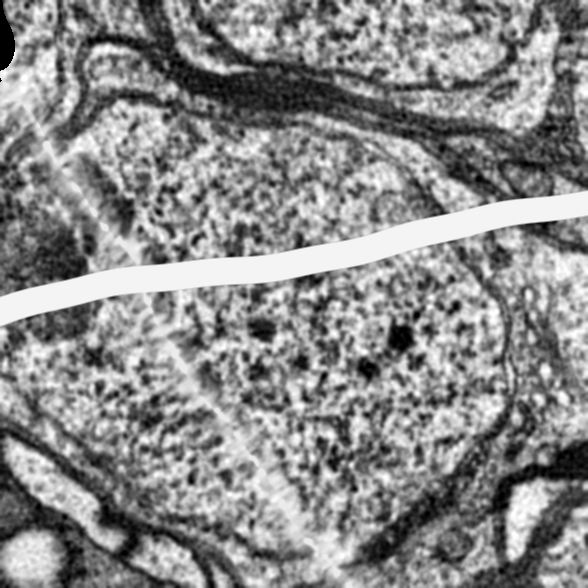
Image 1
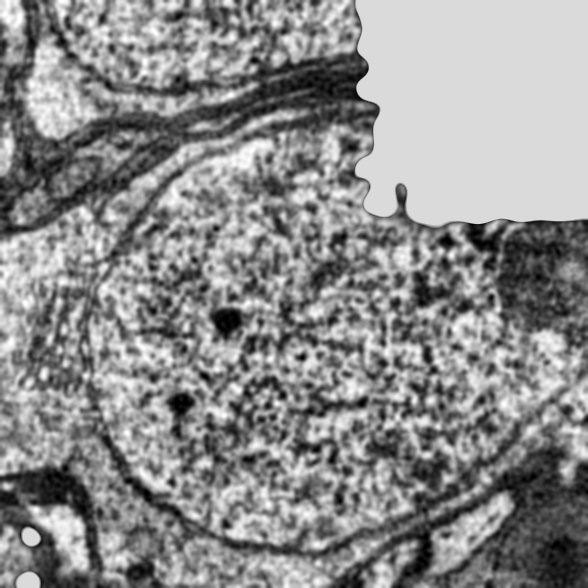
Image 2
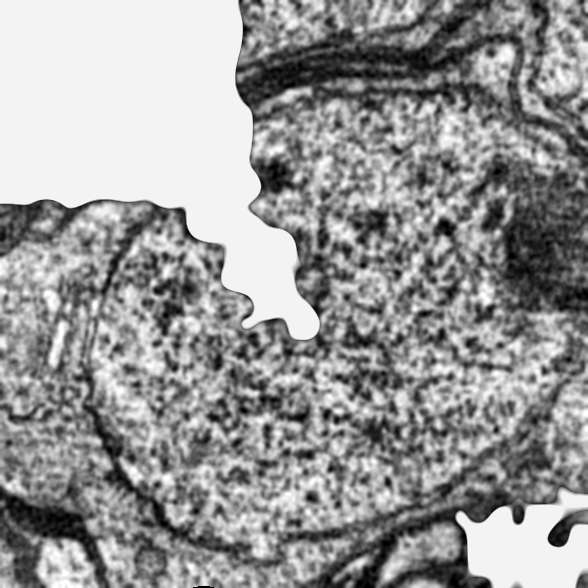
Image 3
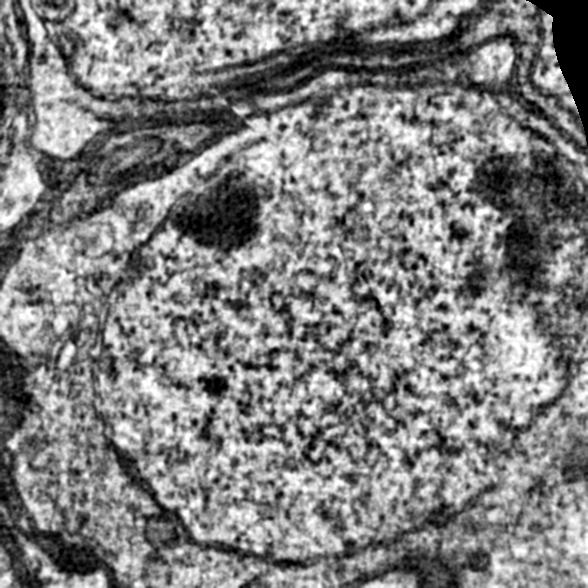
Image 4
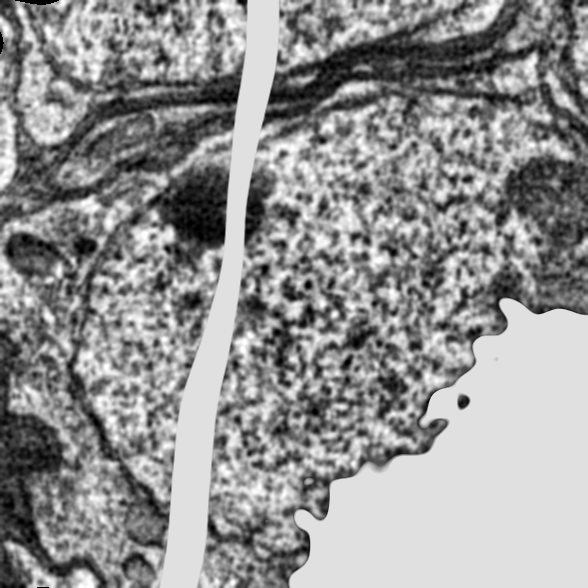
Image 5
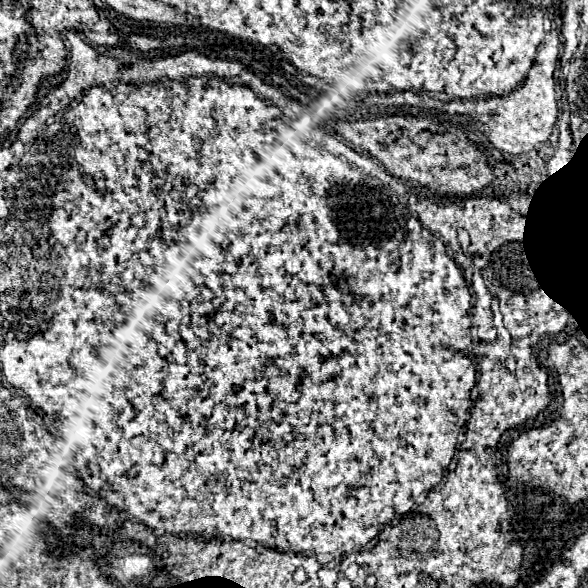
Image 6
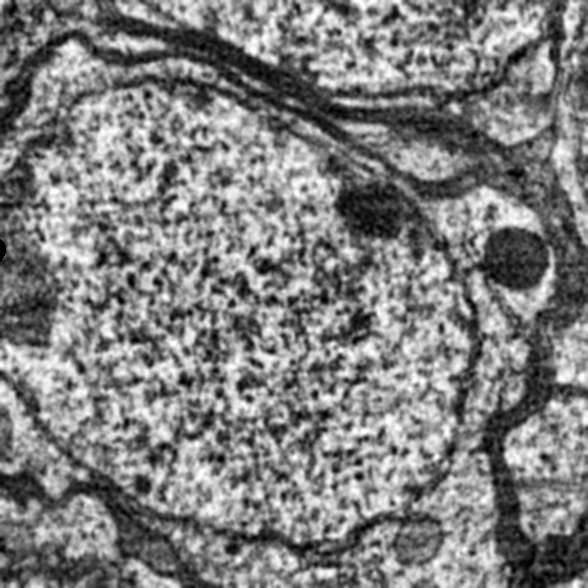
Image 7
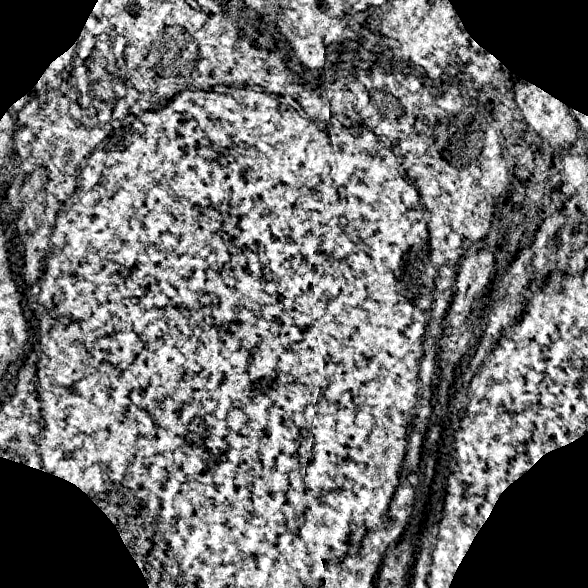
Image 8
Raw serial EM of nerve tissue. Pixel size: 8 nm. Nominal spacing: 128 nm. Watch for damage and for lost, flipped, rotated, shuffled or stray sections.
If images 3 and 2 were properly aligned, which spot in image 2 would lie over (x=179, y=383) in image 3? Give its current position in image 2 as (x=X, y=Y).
(x=177, y=373)

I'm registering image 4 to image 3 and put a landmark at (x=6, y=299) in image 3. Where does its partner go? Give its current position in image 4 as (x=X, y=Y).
(x=12, y=300)

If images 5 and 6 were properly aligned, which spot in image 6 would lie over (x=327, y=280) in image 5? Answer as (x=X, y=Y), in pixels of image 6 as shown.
(x=273, y=285)

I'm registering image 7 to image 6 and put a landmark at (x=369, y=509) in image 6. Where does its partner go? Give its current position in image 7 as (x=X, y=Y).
(x=374, y=502)

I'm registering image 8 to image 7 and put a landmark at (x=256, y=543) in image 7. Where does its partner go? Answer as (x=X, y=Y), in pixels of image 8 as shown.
(x=77, y=177)

